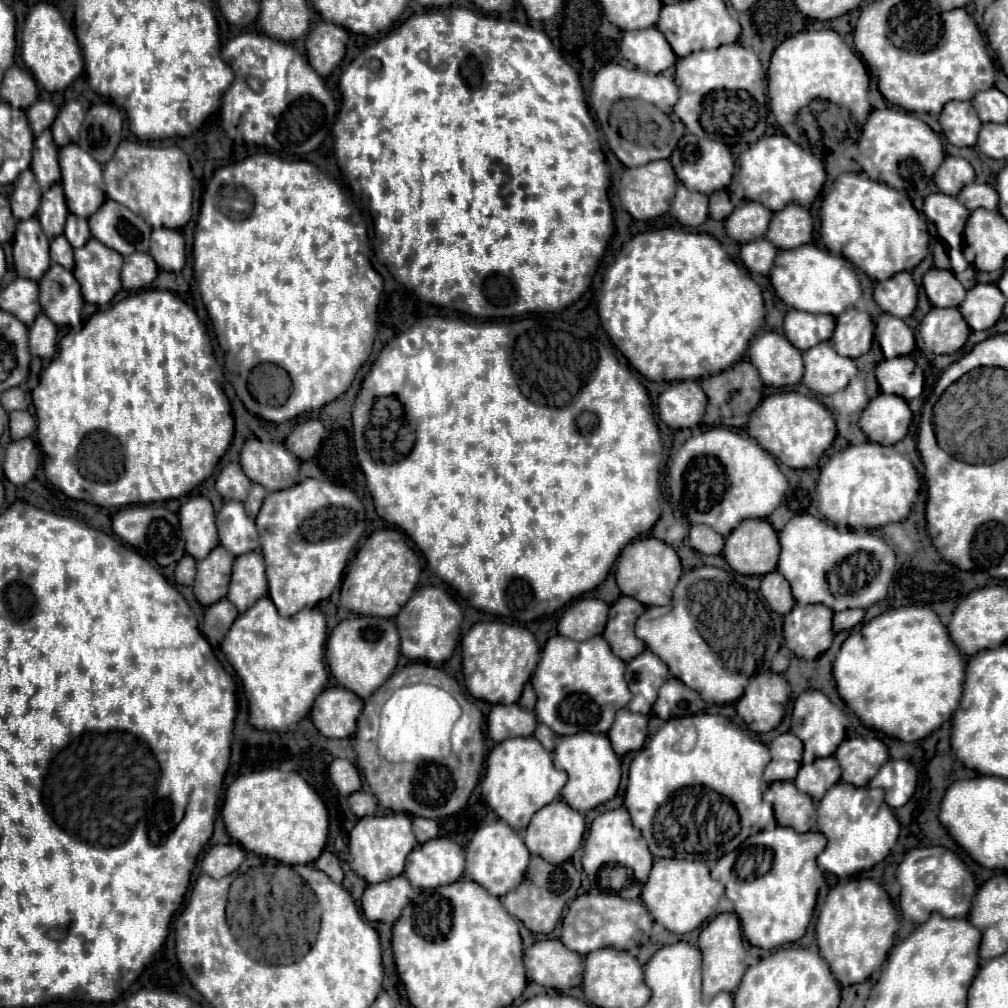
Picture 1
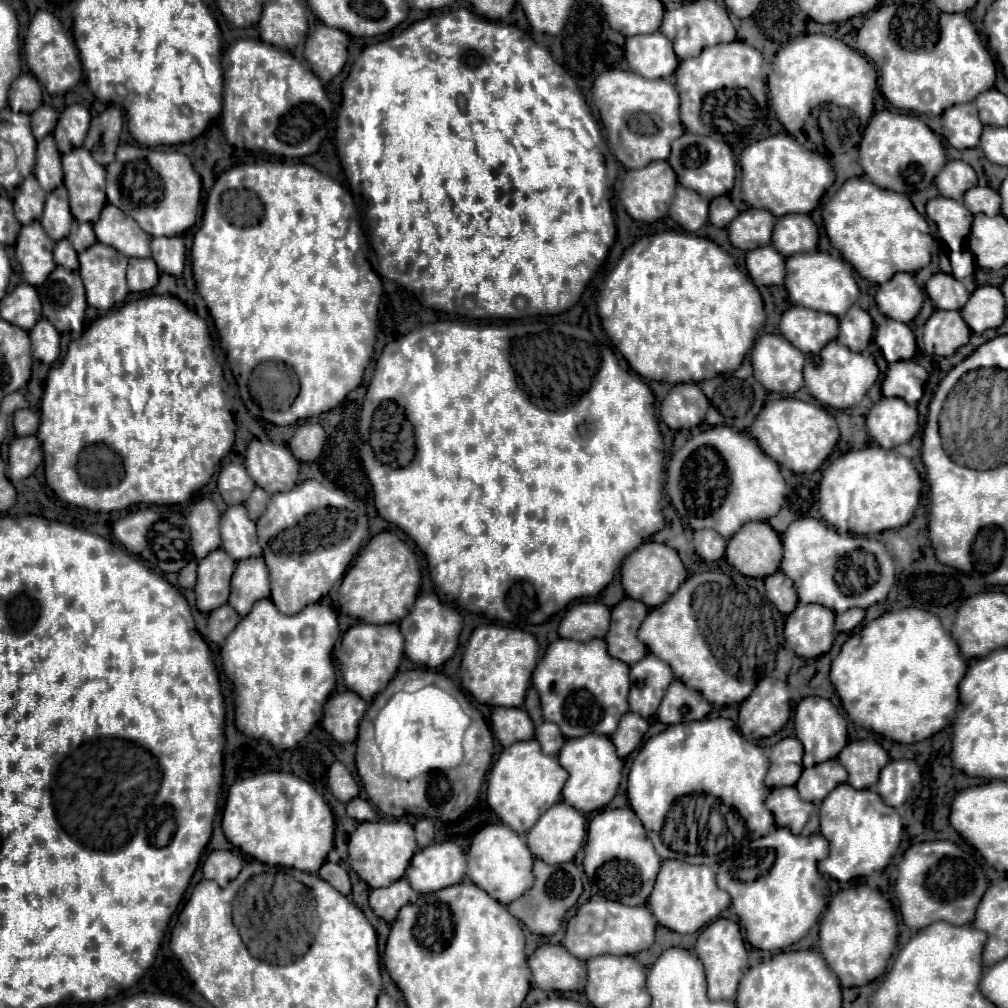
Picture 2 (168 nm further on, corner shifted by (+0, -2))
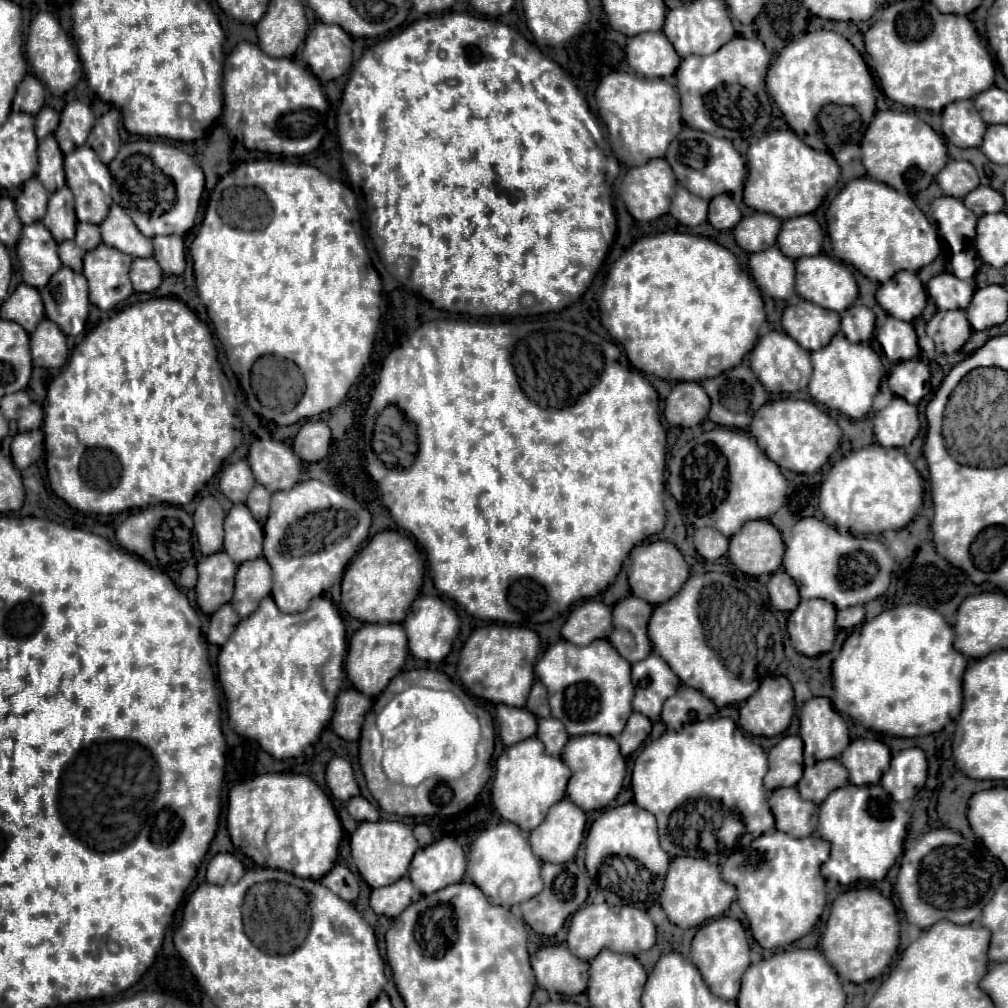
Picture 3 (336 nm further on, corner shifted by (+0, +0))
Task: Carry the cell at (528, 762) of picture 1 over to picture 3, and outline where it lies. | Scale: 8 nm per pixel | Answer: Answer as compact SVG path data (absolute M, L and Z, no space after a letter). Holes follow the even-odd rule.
M531 736L509 746L495 762L495 776L491 786L491 800L495 810L503 820L517 824L521 830L531 832L543 820L547 810L565 798L565 788L569 782L569 768L557 756L547 756L541 740Z

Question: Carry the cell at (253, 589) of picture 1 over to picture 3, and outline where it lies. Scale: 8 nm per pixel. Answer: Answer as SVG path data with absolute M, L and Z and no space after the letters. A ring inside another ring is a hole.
M261 556L243 562L235 578L235 596L231 600L231 606L239 612L239 616L247 618L269 594L271 594L271 566L267 564L267 560Z

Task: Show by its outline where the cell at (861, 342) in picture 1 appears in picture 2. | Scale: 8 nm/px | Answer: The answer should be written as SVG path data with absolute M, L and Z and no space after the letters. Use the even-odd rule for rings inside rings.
M853 306L841 318L837 342L845 344L853 352L861 352L861 350L867 348L871 336L873 336L873 320L871 320L871 316L865 310L861 310L859 306Z

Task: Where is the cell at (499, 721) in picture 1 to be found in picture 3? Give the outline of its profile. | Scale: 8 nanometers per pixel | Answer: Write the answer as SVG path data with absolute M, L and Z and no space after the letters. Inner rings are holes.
M505 704L497 706L499 736L505 746L513 746L525 738L535 736L537 718L527 708L511 708Z

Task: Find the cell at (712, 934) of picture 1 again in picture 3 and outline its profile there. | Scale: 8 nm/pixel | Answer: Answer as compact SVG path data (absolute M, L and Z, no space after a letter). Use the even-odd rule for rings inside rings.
M721 916L701 926L691 944L691 962L701 970L707 986L715 996L723 1000L735 1000L739 994L741 976L749 966L749 944L741 922L729 916Z

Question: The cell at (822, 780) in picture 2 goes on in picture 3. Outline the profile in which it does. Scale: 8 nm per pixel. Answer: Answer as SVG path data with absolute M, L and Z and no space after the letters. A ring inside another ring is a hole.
M825 760L805 768L803 778L797 784L797 790L805 800L821 804L831 790L845 784L847 784L845 766L841 766L841 762L837 760Z

